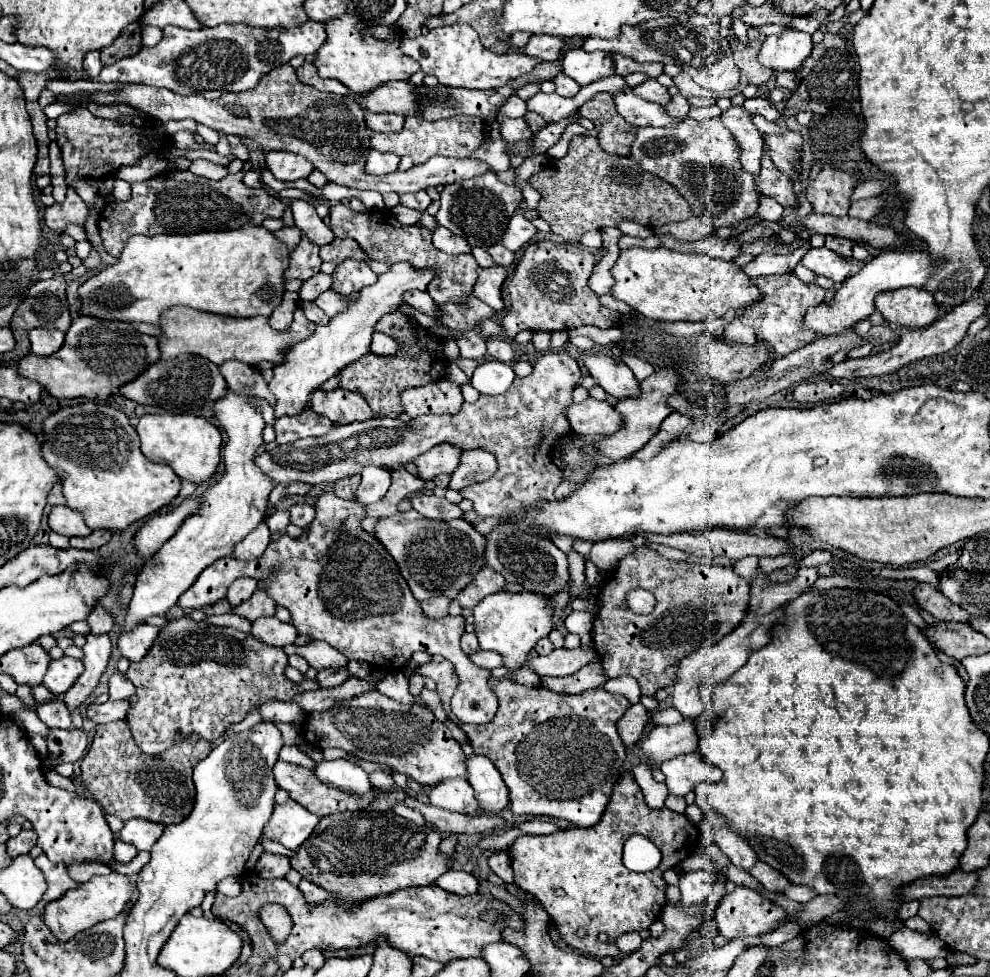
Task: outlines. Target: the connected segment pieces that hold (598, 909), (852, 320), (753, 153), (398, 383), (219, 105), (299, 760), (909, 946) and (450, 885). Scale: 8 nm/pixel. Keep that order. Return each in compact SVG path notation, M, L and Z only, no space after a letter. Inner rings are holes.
M626 770L614 784L612 798L598 824L590 828L570 826L548 836L522 834L516 838L510 846L514 884L542 902L570 946L594 956L616 956L618 948L614 944L598 942L598 934L604 932L610 938L616 938L624 932L646 930L660 918L666 906L666 882L662 880L662 874L638 874L622 864L622 846L632 834L642 834L658 846L662 852L660 872L678 866L684 858L694 854L702 840L698 826L684 814L676 814L668 808L648 808L632 772ZM554 888L564 888L566 894L560 898L554 894ZM578 928L586 928L586 938L576 938Z
M884 250L876 258L864 264L864 268L842 282L830 302L822 302L820 306L808 308L804 316L804 328L812 330L818 338L820 336L838 336L842 330L852 328L856 322L870 318L874 312L874 298L880 292L890 292L906 286L922 288L934 270L932 260L924 252L910 252L910 250Z
M732 106L728 112L722 114L724 126L734 134L736 142L742 148L742 166L758 178L760 172L760 158L762 158L762 136L750 120L750 114L742 106Z
M394 312L394 314L386 314L378 324L376 330L392 336L398 342L398 350L396 354L390 356L376 356L372 352L368 352L366 356L358 358L354 364L348 364L346 368L342 368L340 372L340 388L350 390L360 394L362 398L366 398L366 402L370 404L370 408L376 412L376 416L380 418L400 418L402 414L402 402L400 402L400 394L406 388L412 386L422 386L422 384L430 384L436 382L440 378L444 378L446 368L448 368L448 358L444 356L444 352L434 352L434 344L442 344L444 340L440 340L440 336L432 334L430 330L418 326L408 314L404 312Z
M286 64L274 68L256 84L256 88L246 92L226 92L216 100L206 100L204 96L180 96L164 88L154 88L146 84L126 84L122 90L114 92L92 92L88 102L98 104L118 104L124 102L132 108L140 108L160 122L192 118L204 126L232 136L246 136L246 140L258 144L262 150L288 150L308 158L316 170L326 174L330 182L358 188L376 190L380 194L396 192L420 192L426 188L446 186L462 178L474 178L490 170L484 162L470 158L446 158L434 156L426 164L412 166L406 172L392 172L386 176L366 174L366 156L370 152L372 132L366 126L364 110L352 96L334 96L328 92L318 92L306 84L300 84L296 70Z
M284 745L279 753L279 759L310 770L313 770L314 766L316 766L316 762L314 762L306 753L302 752L296 745Z
M904 924L900 928L896 928L894 934L892 934L892 948L904 960L912 960L912 958L922 958L922 960L946 958L948 948L944 948L944 946L946 944L940 938L924 938L924 934L914 932L914 930L906 928Z
M448 870L446 874L442 874L438 878L436 886L440 886L446 892L452 892L452 894L468 896L468 894L476 894L478 892L478 878L472 876L472 874L468 874L468 872Z

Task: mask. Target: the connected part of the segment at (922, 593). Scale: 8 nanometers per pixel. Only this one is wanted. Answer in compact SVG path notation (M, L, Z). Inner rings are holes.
M918 584L914 592L916 592L916 598L918 598L920 608L924 608L926 612L930 612L936 620L940 620L940 622L962 622L962 624L970 624L972 618L968 616L968 612L964 612L962 608L958 608L956 604L952 604L934 586L930 586L930 584Z

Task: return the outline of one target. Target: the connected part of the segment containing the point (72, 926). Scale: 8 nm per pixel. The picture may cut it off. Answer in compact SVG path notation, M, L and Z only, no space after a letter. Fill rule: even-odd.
M112 872L108 876L94 876L90 882L80 884L78 888L66 892L62 898L46 904L44 912L42 912L42 920L48 924L50 932L58 940L66 942L66 940L72 940L78 932L82 932L98 922L110 920L112 916L118 916L122 910L126 910L130 898L132 898L132 888L124 874Z

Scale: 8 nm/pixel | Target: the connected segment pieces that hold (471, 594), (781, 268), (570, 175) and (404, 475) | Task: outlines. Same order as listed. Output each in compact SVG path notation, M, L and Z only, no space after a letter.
M482 566L478 576L474 576L474 580L458 594L460 606L462 608L474 608L488 594L500 592L504 584L506 584L506 580L502 578L502 574L494 572L490 566Z
M804 242L798 250L786 254L786 256L778 256L772 252L766 252L754 258L754 262L748 263L744 268L744 272L750 278L756 278L760 275L784 274L784 272L794 272L796 264L802 260L802 256L810 250L810 244Z
M574 136L568 146L568 154L560 160L548 162L548 166L530 178L534 188L542 194L538 202L538 214L544 218L554 234L560 234L566 242L580 242L582 234L588 230L602 230L606 226L620 226L620 222L630 220L648 228L658 228L668 222L682 222L692 216L688 202L678 194L674 186L642 170L638 162L630 156L614 156L600 148L598 140L592 136Z
M404 468L394 470L392 472L392 484L388 488L388 494L386 494L384 502L367 506L365 517L382 518L382 516L394 514L400 500L404 500L408 494L414 494L414 492L418 492L422 488L424 488L424 482L420 478L412 476Z

